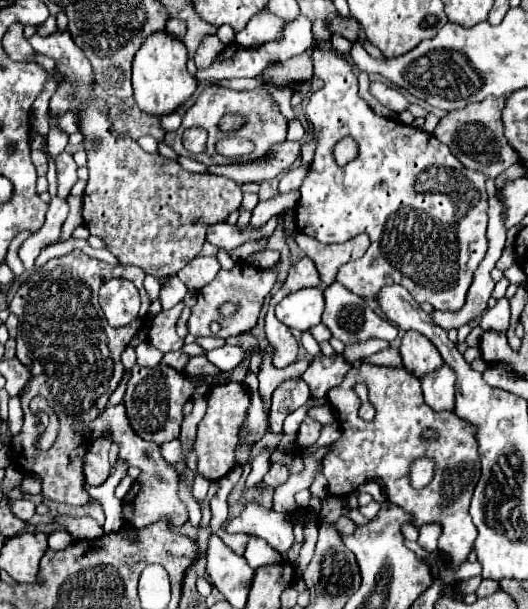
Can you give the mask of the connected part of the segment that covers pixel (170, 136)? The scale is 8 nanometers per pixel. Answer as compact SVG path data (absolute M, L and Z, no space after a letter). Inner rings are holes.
M210 86L210 88L196 100L196 104L184 114L182 126L180 126L176 132L168 132L164 142L166 142L168 146L172 146L178 156L186 156L186 158L192 158L192 160L198 160L198 162L210 166L210 164L232 164L232 162L236 162L236 158L226 158L226 156L218 154L218 152L216 152L216 144L218 144L218 140L224 140L224 138L228 138L228 136L230 136L230 138L232 138L232 136L238 136L238 138L248 138L248 140L252 140L252 144L254 144L252 156L254 156L254 160L258 160L258 158L262 158L264 154L268 154L268 150L270 150L274 144L286 140L286 122L288 122L288 120L280 114L276 100L270 96L270 92L268 92L266 88L254 88L254 90L248 90L248 92L234 92L234 90L220 88L220 86ZM226 112L240 112L240 114L246 114L246 116L248 116L248 124L246 124L242 130L238 130L238 132L230 132L230 134L220 132L220 130L218 130L218 120L220 120L222 114L226 114ZM192 126L200 126L200 128L204 128L204 130L208 132L208 150L206 150L204 154L198 154L198 156L196 156L196 154L190 154L190 152L184 150L184 146L182 146L182 132L184 132L186 128L192 128Z

